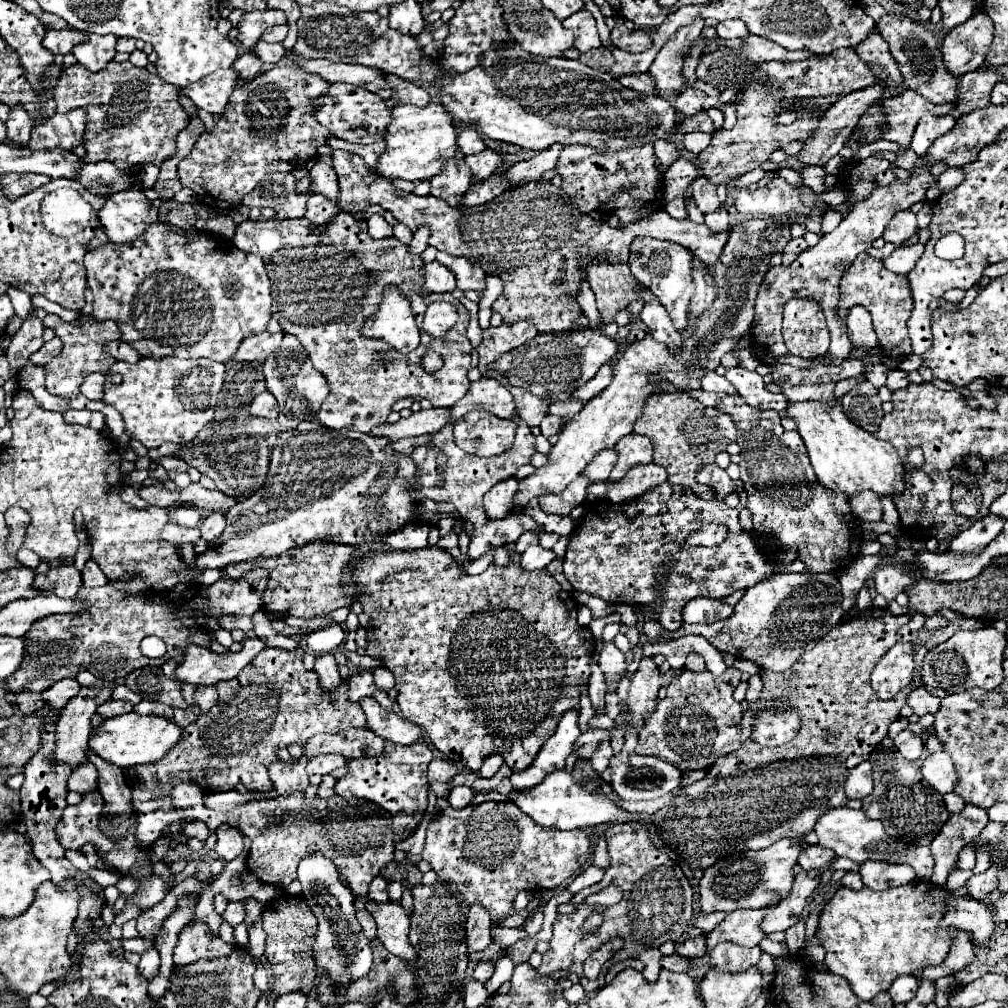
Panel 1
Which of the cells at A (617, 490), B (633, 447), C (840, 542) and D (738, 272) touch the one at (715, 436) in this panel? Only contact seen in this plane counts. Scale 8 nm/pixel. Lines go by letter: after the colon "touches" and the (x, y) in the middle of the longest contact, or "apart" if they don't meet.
A: touches (663, 468)
B: touches (649, 440)
C: touches (717, 408)
D: touches (640, 410)

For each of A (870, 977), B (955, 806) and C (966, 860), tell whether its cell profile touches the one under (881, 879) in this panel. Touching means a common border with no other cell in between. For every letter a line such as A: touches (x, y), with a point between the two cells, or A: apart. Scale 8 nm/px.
A: touches (889, 887)
B: apart
C: apart

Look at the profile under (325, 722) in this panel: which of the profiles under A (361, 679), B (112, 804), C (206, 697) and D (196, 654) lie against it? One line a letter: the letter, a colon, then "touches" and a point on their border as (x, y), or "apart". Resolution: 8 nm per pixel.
A: touches (347, 695)
B: touches (130, 790)
C: touches (216, 699)
D: touches (243, 667)

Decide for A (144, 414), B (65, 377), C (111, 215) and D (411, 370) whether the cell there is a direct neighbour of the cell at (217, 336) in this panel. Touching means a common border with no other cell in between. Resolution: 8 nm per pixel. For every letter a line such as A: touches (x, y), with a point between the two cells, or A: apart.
A: touches (186, 357)
B: touches (118, 330)
C: touches (137, 237)
D: touches (265, 270)

